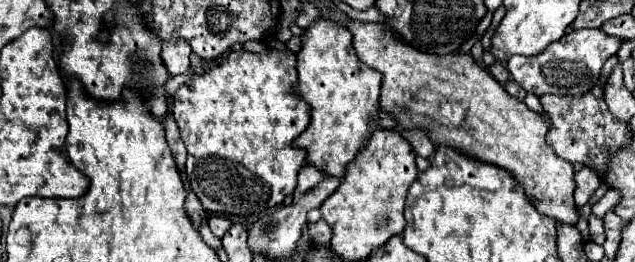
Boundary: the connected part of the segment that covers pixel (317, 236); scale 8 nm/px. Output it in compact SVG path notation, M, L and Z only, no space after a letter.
M318 220L316 224L312 224L308 228L308 234L312 238L312 242L318 242L318 244L328 244L330 238L332 238L332 228L328 226L326 220Z

